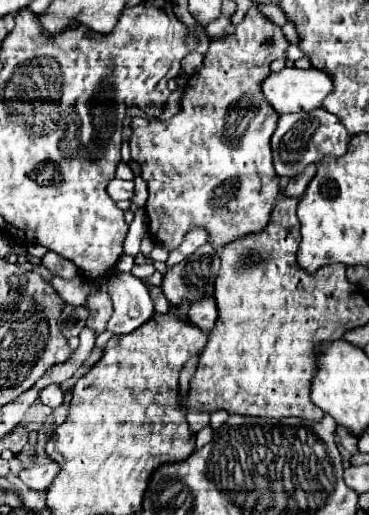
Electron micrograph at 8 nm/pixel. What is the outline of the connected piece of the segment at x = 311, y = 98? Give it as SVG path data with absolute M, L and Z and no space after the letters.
M284 67L262 83L266 101L278 113L302 113L322 107L322 101L332 93L332 89L334 81L330 75L314 67Z

